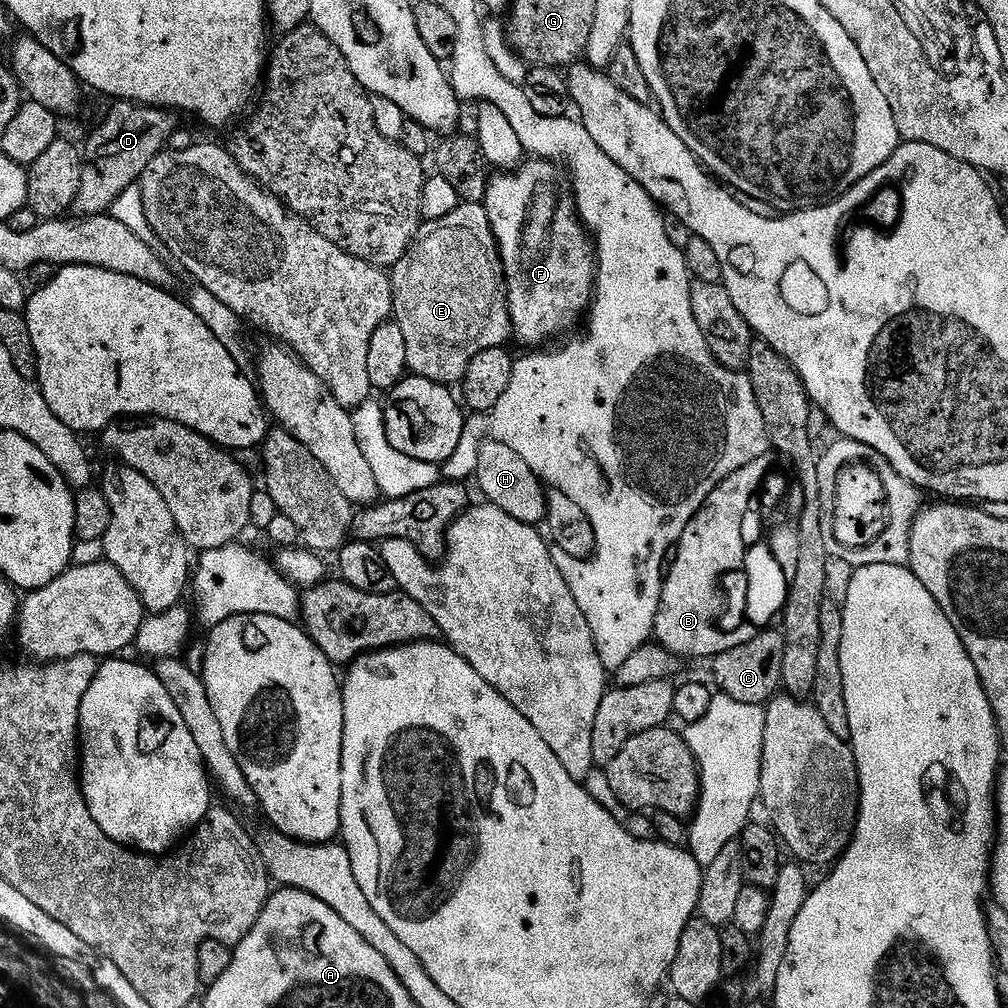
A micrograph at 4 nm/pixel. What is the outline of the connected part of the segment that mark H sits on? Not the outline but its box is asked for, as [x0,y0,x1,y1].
[474,439,546,525]

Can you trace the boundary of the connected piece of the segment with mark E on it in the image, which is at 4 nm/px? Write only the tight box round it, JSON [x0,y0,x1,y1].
[390,202,512,386]

